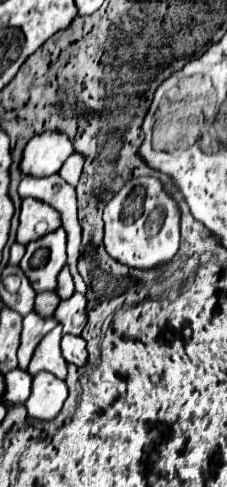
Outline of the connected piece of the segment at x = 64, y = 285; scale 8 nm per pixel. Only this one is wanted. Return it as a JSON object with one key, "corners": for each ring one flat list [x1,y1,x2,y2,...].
{"corners":[[64,265,62,271,60,271,60,275,58,275,56,293,58,293,62,299,68,299,68,297,74,293,74,281,72,281,72,275,70,275,70,271,68,271,68,265]]}

